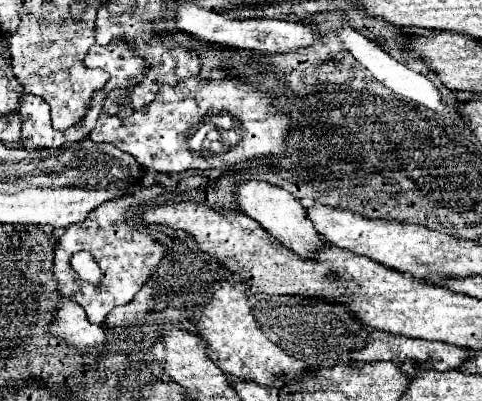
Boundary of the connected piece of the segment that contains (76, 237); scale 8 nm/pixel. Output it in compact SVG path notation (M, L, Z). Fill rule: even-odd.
M153 186L151 188L139 189L134 195L128 195L122 200L110 200L101 206L97 206L95 210L89 212L89 216L85 218L85 222L69 226L65 230L65 234L61 236L59 246L55 248L53 276L57 281L59 290L63 292L63 296L75 301L79 306L83 306L83 310L87 312L87 318L95 324L103 324L105 314L109 314L109 310L113 310L115 306L123 306L127 304L137 290L141 288L143 282L147 282L147 278L151 276L153 270L157 270L159 262L165 258L165 248L161 246L161 242L157 242L153 236L141 232L141 230L133 230L125 220L126 211L128 211L133 200L149 200L158 195L163 194L164 188L161 186ZM79 250L89 250L93 254L93 258L97 260L97 264L101 266L101 280L97 284L87 284L83 282L75 270L71 270L69 258L73 252Z

